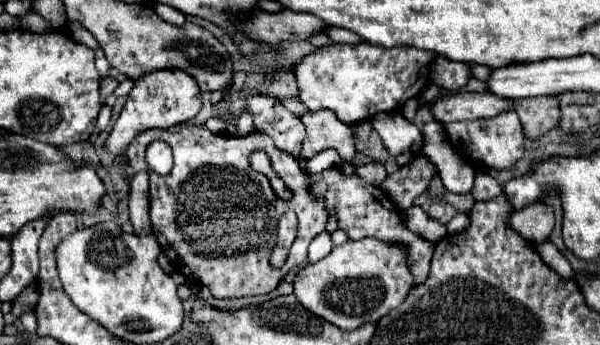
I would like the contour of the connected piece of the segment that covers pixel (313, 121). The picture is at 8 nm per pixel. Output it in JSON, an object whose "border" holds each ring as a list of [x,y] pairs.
{"border":[[[318,110],[300,114],[302,124],[306,126],[306,138],[302,146],[302,156],[312,158],[326,148],[334,148],[344,164],[354,164],[356,148],[352,140],[352,128],[342,124],[334,112]]]}

